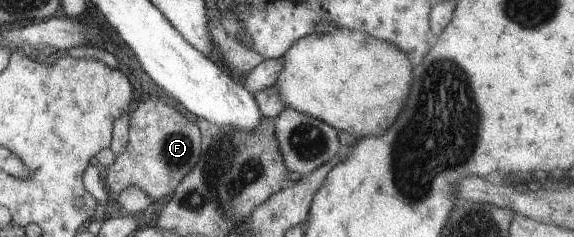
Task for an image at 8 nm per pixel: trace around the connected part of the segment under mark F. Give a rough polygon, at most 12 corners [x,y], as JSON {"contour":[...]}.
{"contour":[[135,102],[107,190],[132,185],[153,207],[200,158],[194,117]]}

